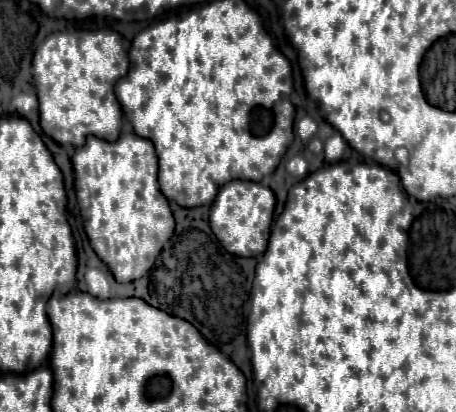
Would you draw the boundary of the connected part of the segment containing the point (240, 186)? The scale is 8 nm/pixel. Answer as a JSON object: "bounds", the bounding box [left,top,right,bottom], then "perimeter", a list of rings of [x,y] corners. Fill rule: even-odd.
{"bounds":[209,180,275,256],"perimeter":[[[231,180],[219,188],[211,206],[209,224],[227,252],[237,256],[259,256],[267,248],[274,210],[275,194],[271,188],[251,180]]]}

